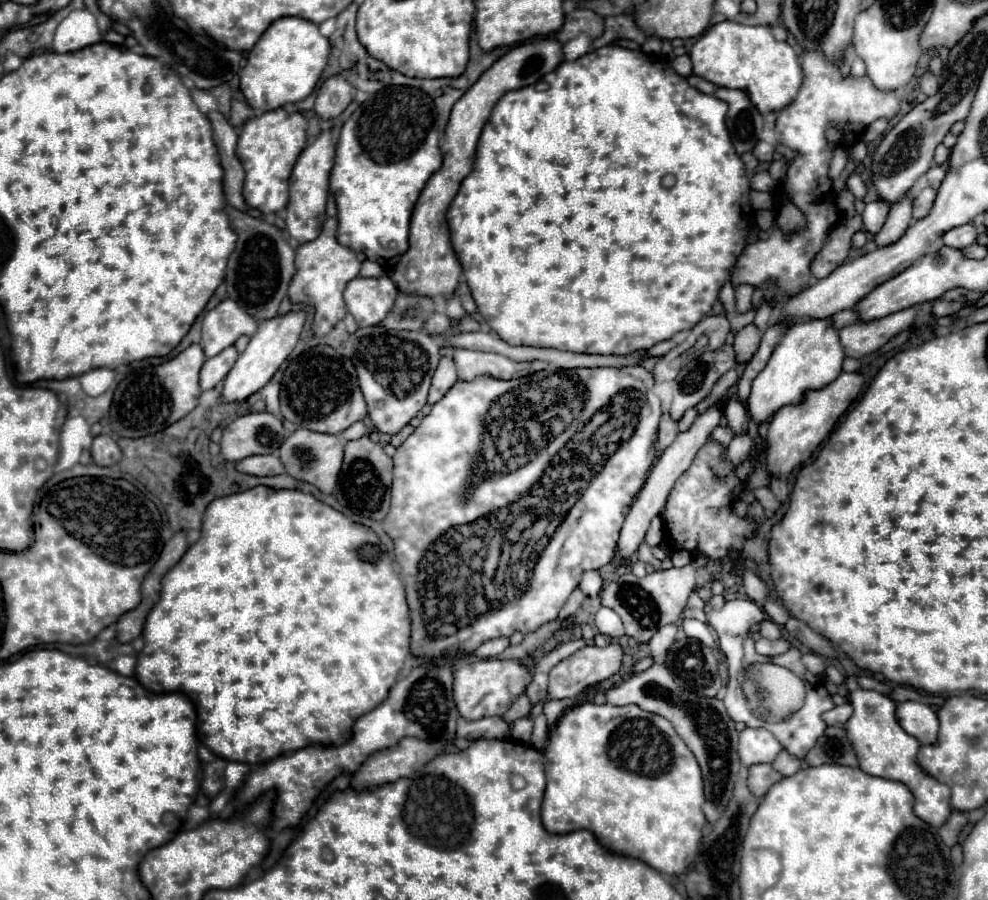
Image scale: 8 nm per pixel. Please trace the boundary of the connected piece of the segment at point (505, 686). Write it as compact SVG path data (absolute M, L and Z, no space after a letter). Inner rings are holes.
M475 661L465 663L455 671L455 705L465 719L481 719L491 715L503 715L505 709L525 691L529 681L529 669L519 661Z

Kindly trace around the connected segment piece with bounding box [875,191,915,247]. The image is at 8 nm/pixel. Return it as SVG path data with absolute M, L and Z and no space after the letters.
M909 191L903 199L891 203L891 211L887 215L887 221L885 221L883 229L875 235L875 241L879 247L895 243L895 239L899 239L903 235L903 231L911 225L911 221L913 221L913 215L911 215L913 199L915 199L915 195Z

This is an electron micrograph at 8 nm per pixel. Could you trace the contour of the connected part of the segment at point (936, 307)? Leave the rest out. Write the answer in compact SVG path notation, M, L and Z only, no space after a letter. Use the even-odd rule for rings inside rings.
M937 299L937 301L933 303L933 309L931 309L931 313L933 313L935 317L945 317L945 315L957 315L961 309L963 309L963 305L961 305L961 303Z

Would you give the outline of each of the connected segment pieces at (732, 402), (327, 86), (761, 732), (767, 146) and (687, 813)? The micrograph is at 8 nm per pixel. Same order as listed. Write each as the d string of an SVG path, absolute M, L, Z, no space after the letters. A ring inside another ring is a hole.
M735 397L727 399L725 409L723 409L723 415L727 417L727 423L729 423L729 427L733 429L733 433L745 433L745 431L747 431L749 413L747 413L745 403L741 403L741 401L735 399Z
M333 75L331 79L327 79L319 91L317 91L317 101L315 101L315 113L321 119L333 119L339 117L345 107L353 101L355 97L355 87L351 87L347 83L347 79L343 79L341 75Z
M745 727L739 733L739 757L745 767L755 763L771 763L781 749L781 743L767 729Z
M759 141L759 143L755 145L753 153L755 153L755 157L757 157L759 161L771 161L771 159L773 159L773 153L775 153L775 147L773 147L771 143L767 143L767 141Z
M581 703L563 715L551 729L551 741L545 751L545 775L547 789L541 819L549 833L587 829L607 851L641 859L651 869L667 875L679 875L693 863L707 821L701 811L701 805L705 803L703 777L695 755L691 755L689 747L667 719L651 715L635 705L613 707ZM555 771L559 771L563 819L555 819Z

